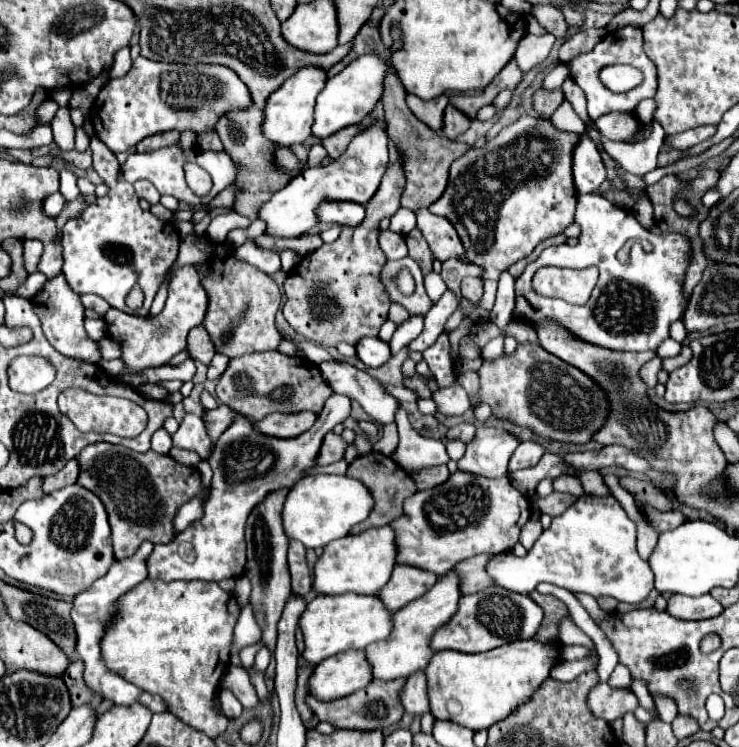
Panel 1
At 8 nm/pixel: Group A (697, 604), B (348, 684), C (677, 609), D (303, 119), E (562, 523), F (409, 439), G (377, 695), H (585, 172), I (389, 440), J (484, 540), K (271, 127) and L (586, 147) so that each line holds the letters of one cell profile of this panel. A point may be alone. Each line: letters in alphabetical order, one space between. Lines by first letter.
A C
B
D K
E
F
G
H L
I
J

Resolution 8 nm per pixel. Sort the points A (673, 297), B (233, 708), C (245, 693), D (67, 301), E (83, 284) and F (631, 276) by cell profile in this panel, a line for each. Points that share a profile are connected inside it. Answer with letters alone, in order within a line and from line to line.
A F
B
C
D
E

